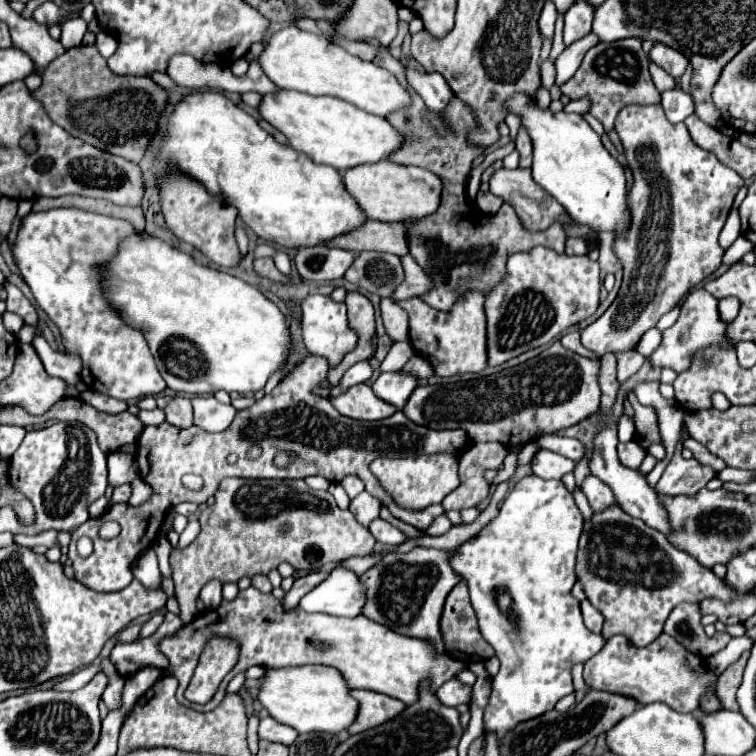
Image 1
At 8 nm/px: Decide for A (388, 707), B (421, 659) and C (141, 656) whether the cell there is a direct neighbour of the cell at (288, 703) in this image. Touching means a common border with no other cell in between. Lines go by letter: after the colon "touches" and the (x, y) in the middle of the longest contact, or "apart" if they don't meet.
A: touches (357, 708)
B: touches (315, 664)
C: apart

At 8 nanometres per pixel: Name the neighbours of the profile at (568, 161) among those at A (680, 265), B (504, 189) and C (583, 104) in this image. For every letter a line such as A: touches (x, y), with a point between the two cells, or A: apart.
A: touches (628, 215)
B: touches (549, 194)
C: touches (572, 112)

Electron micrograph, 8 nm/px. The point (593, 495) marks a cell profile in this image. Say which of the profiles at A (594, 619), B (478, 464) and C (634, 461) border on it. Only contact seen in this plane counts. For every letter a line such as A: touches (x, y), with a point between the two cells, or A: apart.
A: apart
B: apart
C: apart

